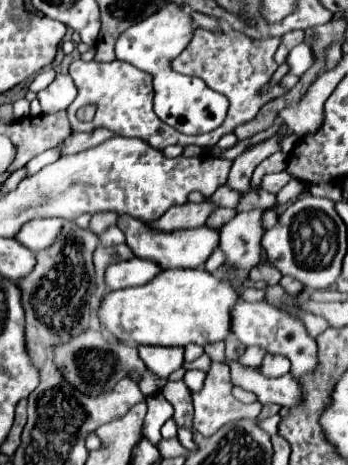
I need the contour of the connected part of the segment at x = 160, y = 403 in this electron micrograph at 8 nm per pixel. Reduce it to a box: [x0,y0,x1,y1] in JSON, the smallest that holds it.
[145,393,173,445]

